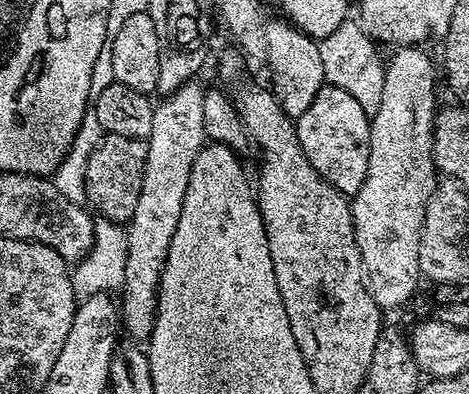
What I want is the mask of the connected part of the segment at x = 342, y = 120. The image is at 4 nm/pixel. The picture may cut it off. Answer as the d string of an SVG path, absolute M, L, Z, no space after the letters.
M324 83L309 108L295 120L295 129L301 150L305 150L305 158L309 158L313 170L317 170L317 174L321 174L321 178L325 178L325 182L329 182L329 186L336 188L342 196L356 196L369 170L371 137L369 116L357 99L335 85Z

